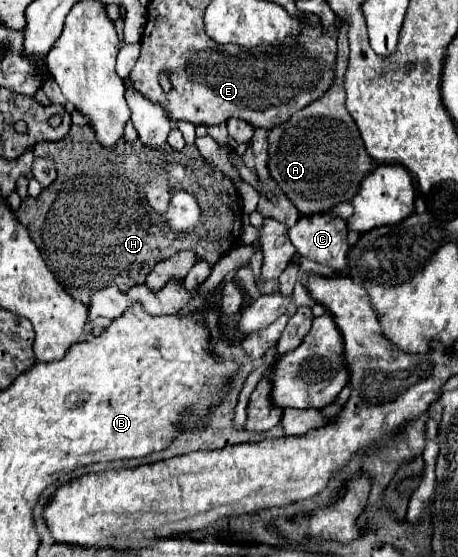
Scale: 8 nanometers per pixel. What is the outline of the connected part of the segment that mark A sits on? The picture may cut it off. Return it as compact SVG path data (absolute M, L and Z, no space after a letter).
M340 25L334 83L320 99L296 111L286 123L278 125L268 137L270 175L278 183L278 187L288 195L288 199L296 205L296 209L300 209L302 215L326 213L338 203L350 201L356 195L360 181L374 167L374 161L370 159L370 155L366 155L364 143L360 141L358 127L344 107L342 79L346 71L346 61L348 61L348 39L346 27Z

